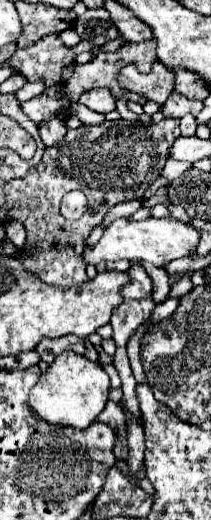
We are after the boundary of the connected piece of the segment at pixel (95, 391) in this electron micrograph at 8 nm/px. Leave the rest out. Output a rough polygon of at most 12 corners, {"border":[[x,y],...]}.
{"border":[[61,354],[31,388],[45,422],[87,428],[109,400],[97,362]]}

